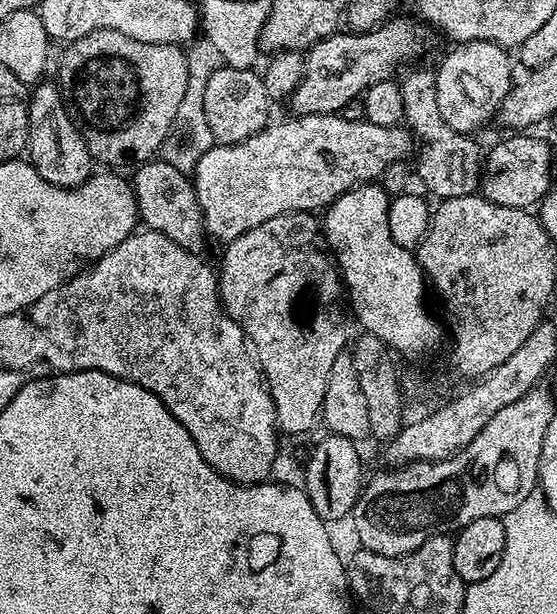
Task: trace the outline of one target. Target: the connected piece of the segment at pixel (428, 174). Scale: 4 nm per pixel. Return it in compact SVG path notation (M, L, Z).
M420 67L409 68L412 70L404 78L401 76L398 81L404 108L403 124L410 130L413 138L419 142L418 152L414 157L415 176L416 173L420 176L421 183L436 196L436 199L473 196L480 188L480 174L484 167L485 150L483 148L480 150L475 136L454 131L440 118L436 74L431 68L429 70L416 68Z

